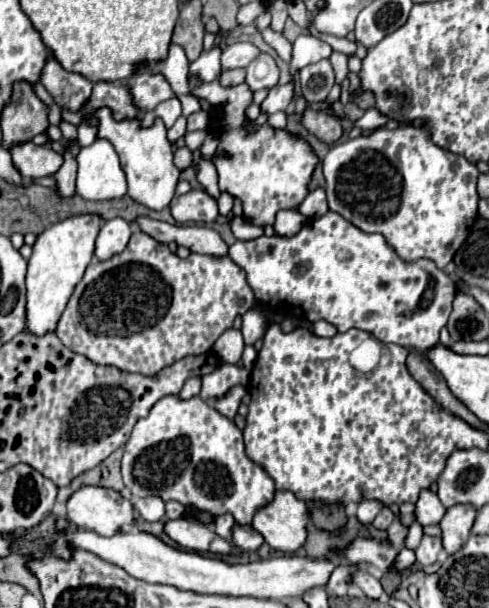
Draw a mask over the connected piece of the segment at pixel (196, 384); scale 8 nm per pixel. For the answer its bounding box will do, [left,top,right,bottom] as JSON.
[179,377,201,399]

